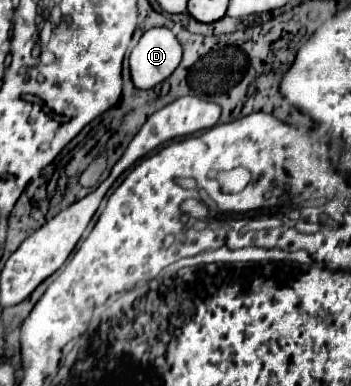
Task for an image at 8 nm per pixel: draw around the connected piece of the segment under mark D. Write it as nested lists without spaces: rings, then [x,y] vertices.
[[[169,28],[147,30],[131,52],[131,78],[141,90],[163,82],[181,62],[181,44]]]

